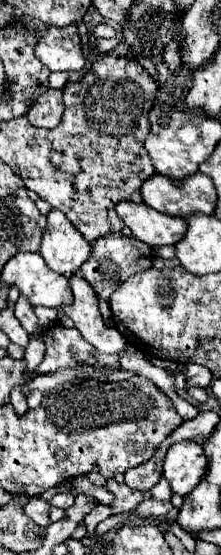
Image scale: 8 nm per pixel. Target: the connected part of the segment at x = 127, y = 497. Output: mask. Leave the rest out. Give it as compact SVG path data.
M109 480L107 490L111 490L115 494L115 502L111 506L113 514L127 514L131 512L137 504L141 504L145 498L149 498L149 492L139 492L139 490L131 490L125 484L117 484L115 480Z

